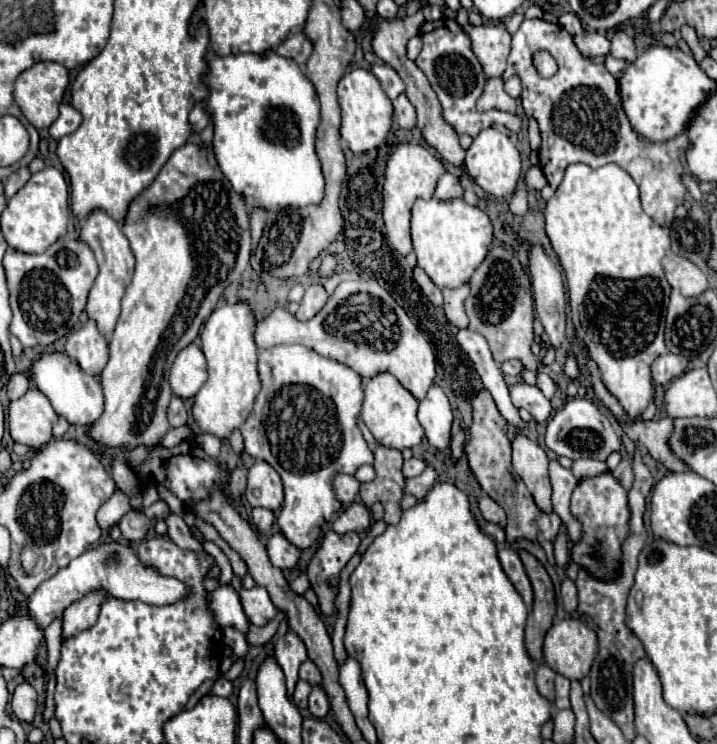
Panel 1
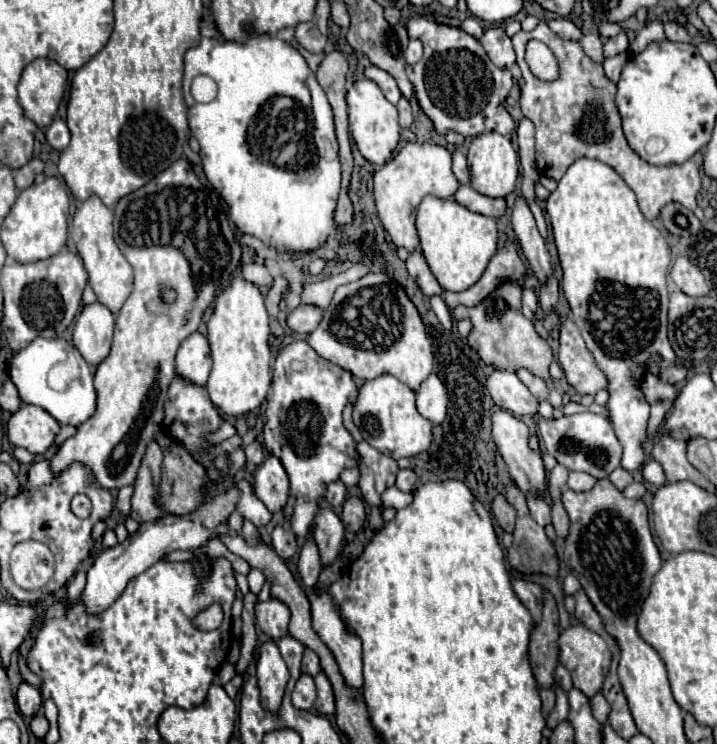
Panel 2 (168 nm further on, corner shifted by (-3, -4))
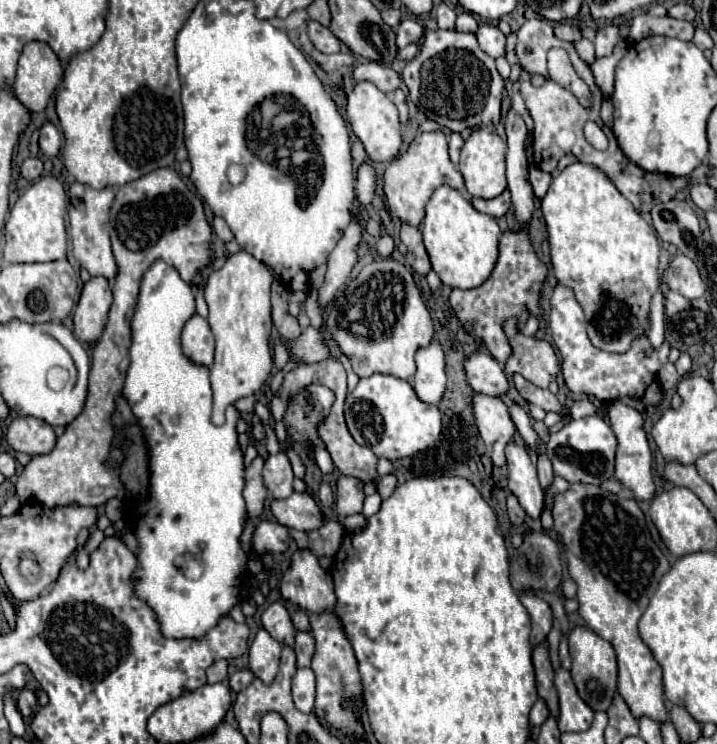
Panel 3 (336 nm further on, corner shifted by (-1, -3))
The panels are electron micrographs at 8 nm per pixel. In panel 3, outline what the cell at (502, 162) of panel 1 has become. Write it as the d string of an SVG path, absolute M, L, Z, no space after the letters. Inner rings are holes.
M488 128L474 130L460 152L458 168L466 180L466 190L470 196L478 198L500 196L506 190L506 142Z

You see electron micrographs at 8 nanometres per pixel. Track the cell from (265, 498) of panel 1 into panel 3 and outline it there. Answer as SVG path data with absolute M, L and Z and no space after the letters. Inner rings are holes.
M278 452L278 454L266 458L262 478L264 478L264 484L266 484L266 488L274 500L288 498L294 492L292 490L294 474L292 474L290 460L284 452Z

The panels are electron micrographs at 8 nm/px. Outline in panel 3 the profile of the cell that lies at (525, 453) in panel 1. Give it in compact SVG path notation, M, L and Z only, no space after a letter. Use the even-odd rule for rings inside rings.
M476 394L474 418L480 430L480 438L484 440L494 466L506 468L506 444L510 444L510 440L514 440L516 434L508 406L500 398Z

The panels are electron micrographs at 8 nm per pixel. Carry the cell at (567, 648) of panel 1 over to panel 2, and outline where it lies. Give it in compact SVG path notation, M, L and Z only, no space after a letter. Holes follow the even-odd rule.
M572 625L560 635L558 645L560 645L560 663L566 665L568 671L572 673L574 687L580 689L586 697L594 697L602 689L604 677L610 671L612 651L608 649L608 643L600 635L588 631L584 625Z

